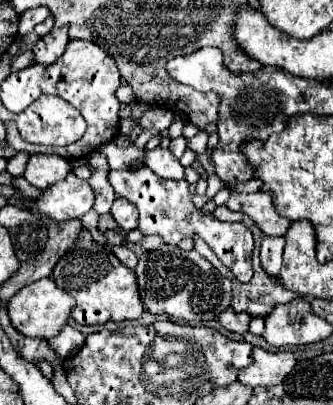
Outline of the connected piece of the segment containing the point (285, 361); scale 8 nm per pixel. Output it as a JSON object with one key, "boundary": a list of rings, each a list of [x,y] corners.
{"boundary":[[[254,348],[254,362],[238,372],[238,380],[250,388],[256,386],[274,386],[280,384],[296,366],[296,358],[292,352],[268,352],[262,348]]]}

